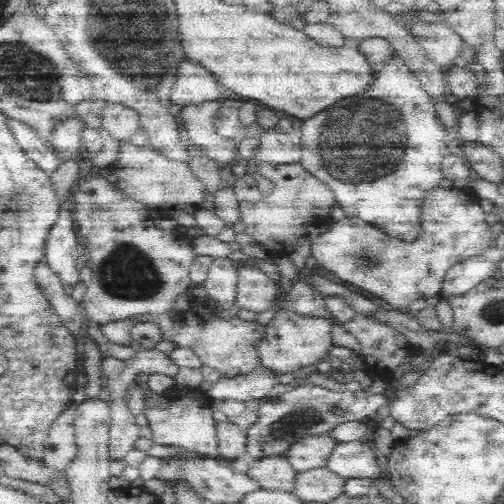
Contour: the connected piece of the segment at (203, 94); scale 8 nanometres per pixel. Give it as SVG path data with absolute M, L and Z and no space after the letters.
M190 60L180 63L175 78L169 97L176 106L186 107L222 99L222 96L218 96L220 88L216 86L212 74Z

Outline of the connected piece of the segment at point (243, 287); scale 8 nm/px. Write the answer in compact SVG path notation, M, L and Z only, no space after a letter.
M239 261L237 265L236 300L237 309L262 312L274 302L278 282L270 279L256 266Z

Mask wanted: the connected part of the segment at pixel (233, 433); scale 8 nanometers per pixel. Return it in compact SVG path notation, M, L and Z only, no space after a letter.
M232 419L220 420L216 424L219 459L238 460L246 457L247 429L242 429Z

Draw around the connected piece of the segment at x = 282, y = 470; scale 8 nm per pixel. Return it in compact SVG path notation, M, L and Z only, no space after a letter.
M272 456L249 461L245 475L262 490L291 493L296 473L282 456Z

